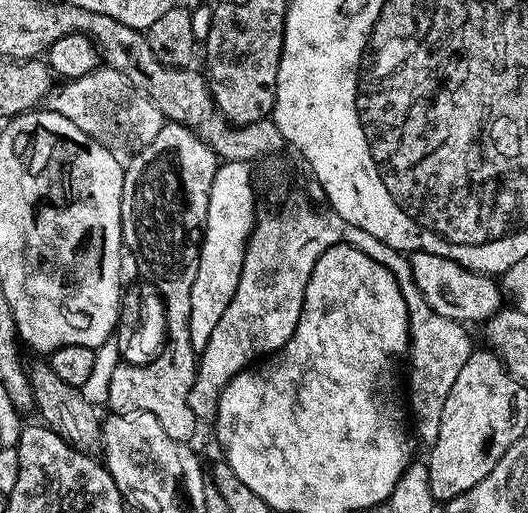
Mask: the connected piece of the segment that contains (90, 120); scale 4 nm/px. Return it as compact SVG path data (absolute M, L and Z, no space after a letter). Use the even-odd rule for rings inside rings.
M100 68L80 78L72 78L62 83L63 87L53 94L53 108L65 120L73 120L81 132L85 132L93 140L97 140L112 155L127 154L134 156L144 150L153 140L157 140L157 132L165 125L163 114L134 86L121 72L110 68Z

